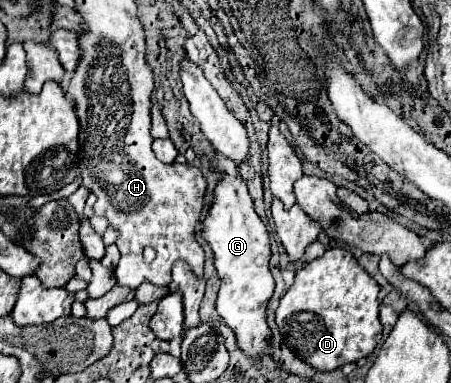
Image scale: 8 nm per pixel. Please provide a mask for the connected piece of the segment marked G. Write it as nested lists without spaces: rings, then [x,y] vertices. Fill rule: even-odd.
[[[221,173],[213,193],[213,205],[201,227],[201,237],[205,243],[209,243],[215,255],[215,269],[221,279],[217,295],[219,317],[235,331],[237,345],[249,357],[269,353],[267,339],[271,337],[271,331],[265,321],[265,309],[275,287],[269,271],[269,231],[261,217],[255,213],[253,199],[241,175]]]

